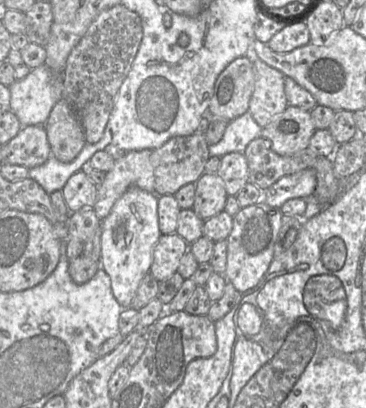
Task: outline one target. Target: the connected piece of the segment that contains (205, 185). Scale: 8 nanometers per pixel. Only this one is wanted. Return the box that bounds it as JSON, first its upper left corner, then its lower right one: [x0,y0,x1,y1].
[193,173,228,220]

